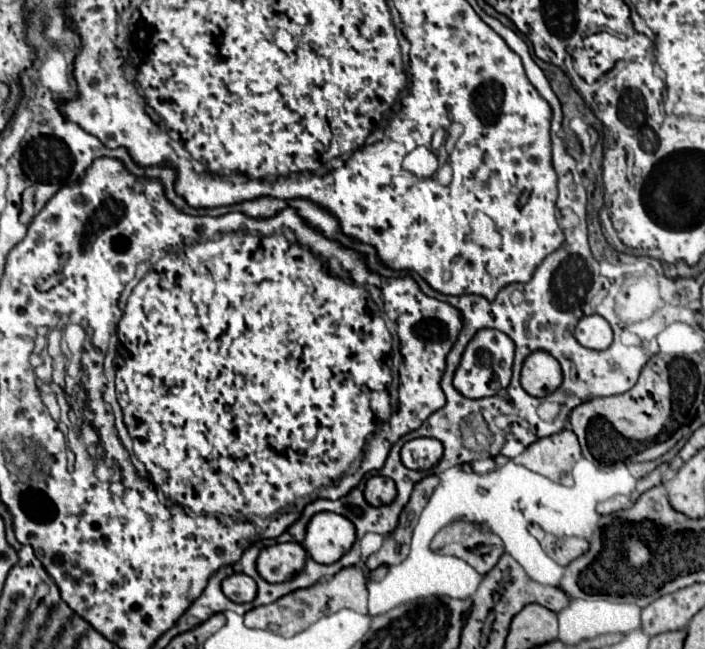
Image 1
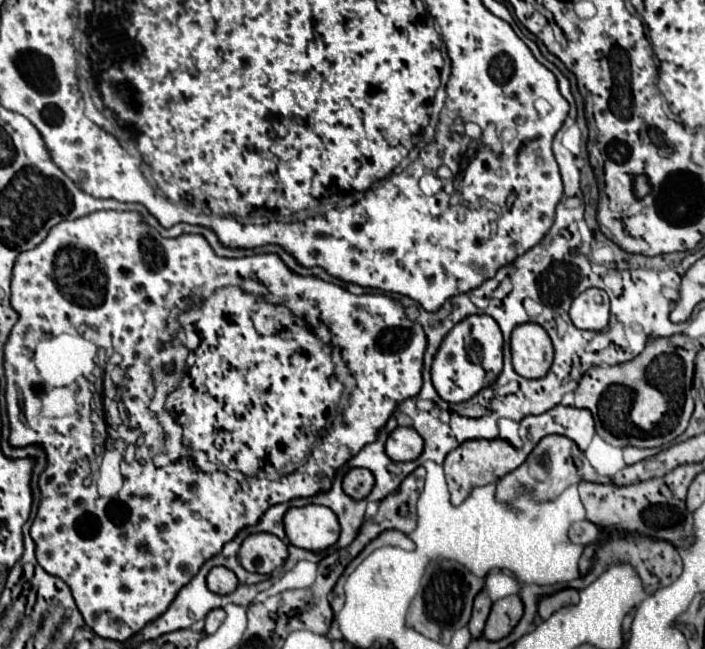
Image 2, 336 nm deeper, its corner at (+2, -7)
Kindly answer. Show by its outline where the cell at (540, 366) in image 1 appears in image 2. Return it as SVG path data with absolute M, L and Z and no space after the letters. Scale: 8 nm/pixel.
M537 323L519 325L511 335L513 367L521 377L545 377L553 365L553 345L547 331Z

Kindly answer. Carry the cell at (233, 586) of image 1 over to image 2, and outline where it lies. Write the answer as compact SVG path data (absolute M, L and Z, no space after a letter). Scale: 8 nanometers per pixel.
M213 567L207 575L207 587L217 595L229 595L239 587L239 579L227 567Z

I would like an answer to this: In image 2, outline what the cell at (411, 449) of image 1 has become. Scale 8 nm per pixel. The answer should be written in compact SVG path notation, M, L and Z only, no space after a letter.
M397 427L385 445L385 451L393 461L415 461L421 455L421 449L425 449L425 443L411 427Z

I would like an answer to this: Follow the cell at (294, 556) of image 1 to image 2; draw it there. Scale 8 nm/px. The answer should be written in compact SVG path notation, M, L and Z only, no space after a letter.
M271 533L249 535L241 549L241 565L251 573L271 575L275 569L281 569L287 559L287 545Z

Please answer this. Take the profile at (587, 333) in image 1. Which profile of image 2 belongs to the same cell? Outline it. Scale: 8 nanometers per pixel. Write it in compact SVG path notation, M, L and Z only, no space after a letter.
M587 289L573 299L569 317L577 329L603 331L609 323L609 297L601 289Z

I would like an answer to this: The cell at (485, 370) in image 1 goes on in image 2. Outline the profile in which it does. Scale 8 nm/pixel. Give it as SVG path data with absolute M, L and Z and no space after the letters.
M471 315L457 323L443 339L433 359L431 377L443 401L463 403L475 397L481 389L493 385L501 369L503 369L503 335L499 325L489 315Z

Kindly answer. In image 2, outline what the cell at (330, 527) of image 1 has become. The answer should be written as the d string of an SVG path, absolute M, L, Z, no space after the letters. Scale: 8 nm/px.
M307 505L307 507L291 507L285 515L285 533L291 545L321 553L337 543L341 533L339 521L329 507Z

